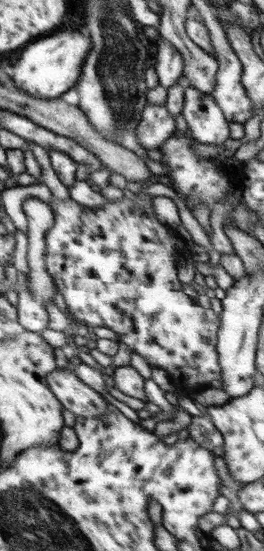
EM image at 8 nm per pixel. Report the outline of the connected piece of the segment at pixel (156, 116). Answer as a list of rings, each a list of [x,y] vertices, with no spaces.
[[[146,105],[141,124],[136,129],[136,140],[144,150],[158,150],[174,134],[175,120],[166,106]]]

